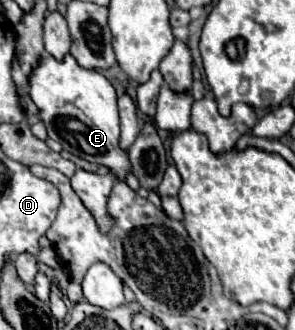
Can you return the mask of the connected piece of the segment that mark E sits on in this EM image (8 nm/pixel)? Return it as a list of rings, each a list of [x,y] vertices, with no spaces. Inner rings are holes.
[[[43,54],[31,72],[29,94],[39,108],[49,138],[59,142],[67,152],[83,160],[103,164],[117,178],[125,180],[125,174],[131,172],[131,166],[127,154],[119,148],[117,96],[115,88],[101,72],[81,68],[71,54],[65,54],[63,60]]]

